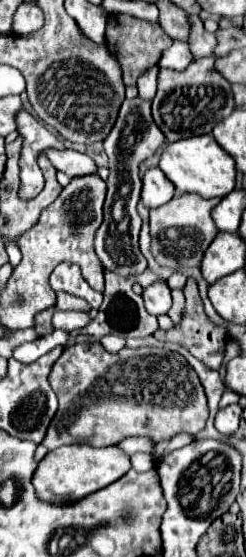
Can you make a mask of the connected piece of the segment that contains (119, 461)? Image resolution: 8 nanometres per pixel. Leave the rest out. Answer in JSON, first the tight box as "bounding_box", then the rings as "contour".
{"bounding_box":[33,445,131,505],"contour":[[[65,445],[61,449],[49,451],[45,455],[45,459],[39,463],[39,467],[35,471],[33,485],[35,485],[37,495],[43,501],[63,505],[63,503],[83,499],[89,493],[95,493],[95,491],[111,485],[113,481],[123,477],[129,469],[131,469],[129,455],[121,453],[119,447],[97,449],[91,445]]]}

